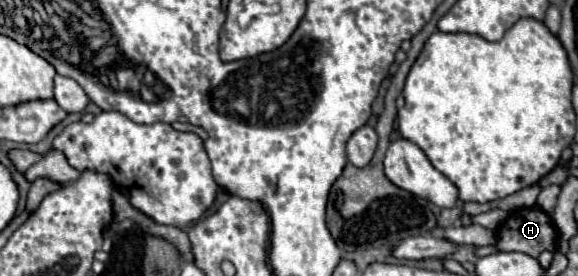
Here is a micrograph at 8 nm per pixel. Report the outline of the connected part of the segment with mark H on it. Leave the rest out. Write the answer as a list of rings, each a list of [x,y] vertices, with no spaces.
[[[541,206],[521,208],[495,230],[497,250],[515,250],[537,258],[543,250],[557,250],[557,230],[551,214]]]

